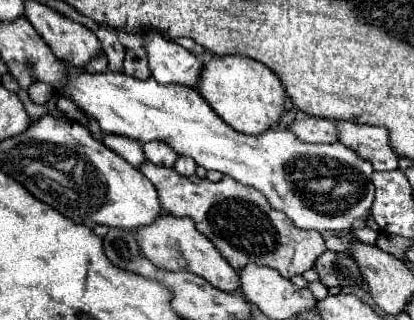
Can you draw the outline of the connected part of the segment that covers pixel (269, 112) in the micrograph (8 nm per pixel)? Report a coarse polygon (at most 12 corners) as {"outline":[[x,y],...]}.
{"outline":[[215,56],[197,90],[241,134],[287,110],[277,74],[247,56]]}

